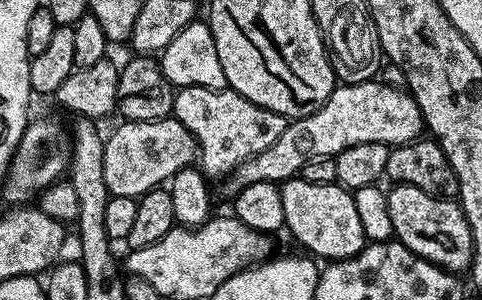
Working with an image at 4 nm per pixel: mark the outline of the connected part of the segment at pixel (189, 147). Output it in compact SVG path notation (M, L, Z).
M172 116L151 120L150 122L126 122L120 123L121 127L113 135L104 139L105 151L103 152L103 180L107 180L107 188L112 196L131 196L140 198L149 190L156 190L162 184L168 183L183 168L194 165L198 161L197 142L183 128L183 124Z

